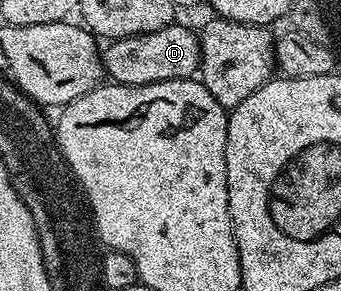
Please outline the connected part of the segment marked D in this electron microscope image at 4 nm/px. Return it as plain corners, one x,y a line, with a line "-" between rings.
174,23
147,35
124,37
114,41
103,53
103,67
116,84
150,85
152,82
188,80
200,68
201,44
198,34

